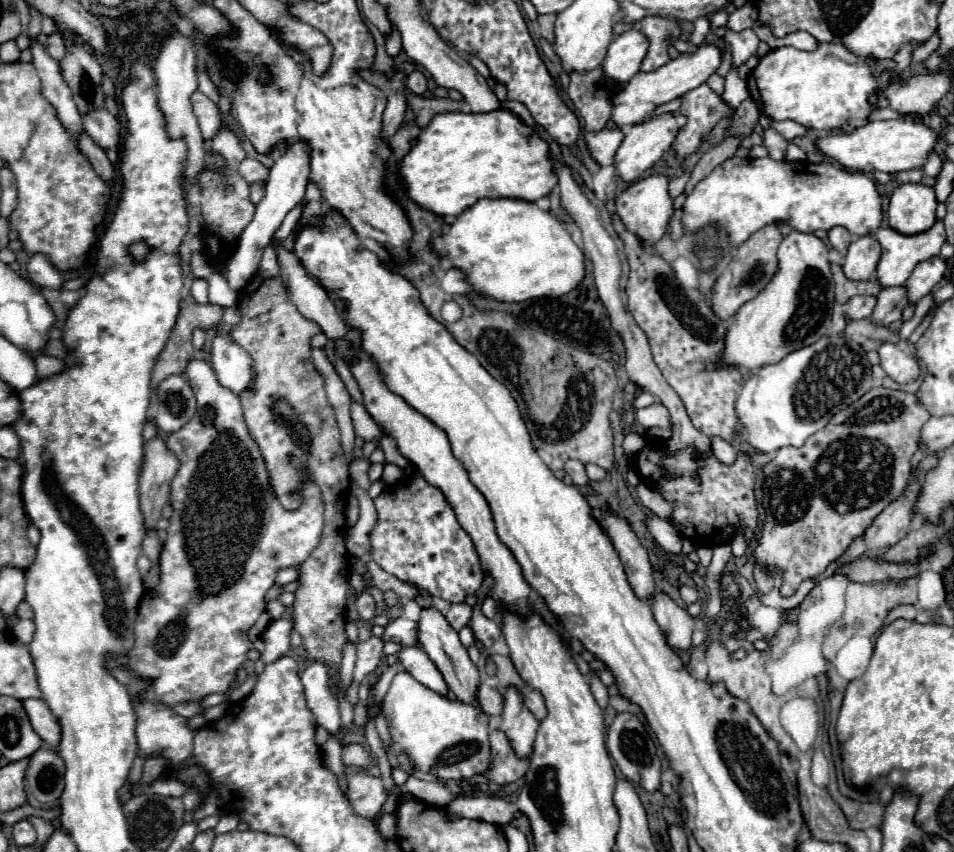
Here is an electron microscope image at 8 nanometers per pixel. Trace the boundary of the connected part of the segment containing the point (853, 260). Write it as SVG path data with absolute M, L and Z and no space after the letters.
M859 236L851 242L849 252L843 262L843 272L851 280L869 280L875 274L877 260L881 258L881 246L877 244L875 236Z

